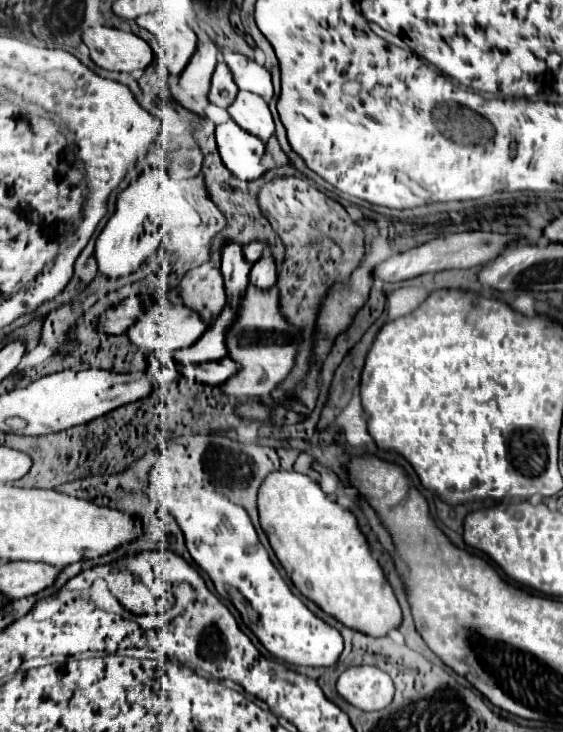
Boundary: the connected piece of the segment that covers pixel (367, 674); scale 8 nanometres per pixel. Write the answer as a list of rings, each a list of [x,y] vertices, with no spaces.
[[[350,666],[348,670],[344,670],[338,678],[338,692],[342,694],[344,700],[348,700],[352,706],[364,710],[364,712],[376,712],[376,710],[384,710],[392,698],[394,698],[394,684],[392,678],[382,672],[376,666]]]

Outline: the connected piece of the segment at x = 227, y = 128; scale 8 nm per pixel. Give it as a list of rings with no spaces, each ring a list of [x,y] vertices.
[[[234,120],[218,124],[216,144],[226,168],[240,180],[256,180],[266,168],[260,164],[264,144],[260,138],[242,130]]]

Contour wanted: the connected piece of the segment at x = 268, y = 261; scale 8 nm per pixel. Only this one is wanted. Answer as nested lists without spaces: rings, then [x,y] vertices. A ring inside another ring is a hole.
[[[264,254],[258,262],[252,264],[250,282],[258,288],[272,288],[276,284],[276,262],[272,254]]]

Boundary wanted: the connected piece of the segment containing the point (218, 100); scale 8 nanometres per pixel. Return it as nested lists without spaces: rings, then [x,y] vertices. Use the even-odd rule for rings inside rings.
[[[218,62],[214,76],[212,76],[212,88],[210,88],[210,102],[220,106],[220,108],[228,108],[230,102],[234,102],[238,92],[238,86],[232,78],[232,72],[228,70],[226,62]]]

